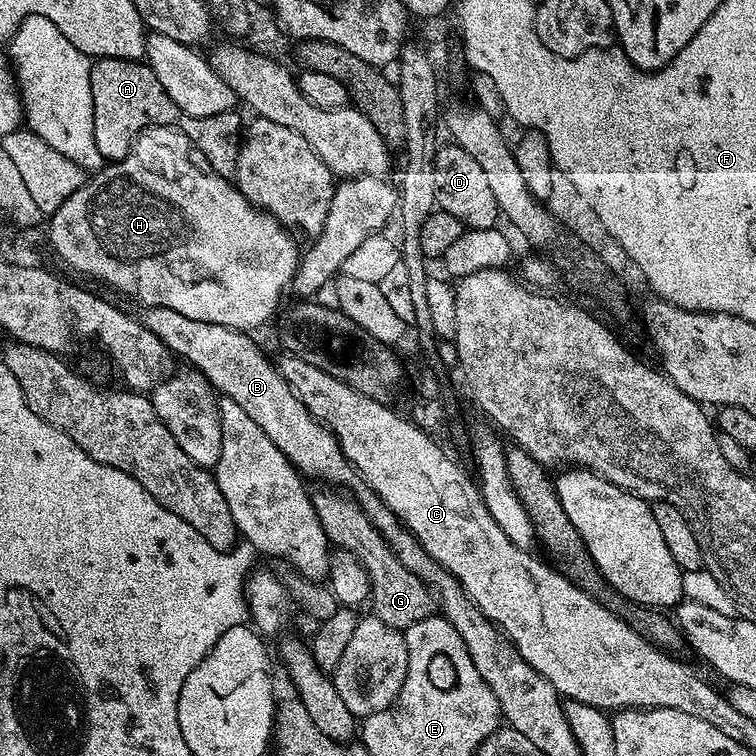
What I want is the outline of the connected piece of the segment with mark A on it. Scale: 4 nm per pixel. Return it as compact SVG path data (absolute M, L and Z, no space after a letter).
M105 56L92 60L90 98L94 98L94 143L98 146L98 154L102 154L105 161L115 162L126 158L133 139L144 128L151 128L153 124L172 126L177 123L176 119L180 119L179 127L192 139L207 167L219 176L235 177L242 139L239 111L223 112L206 118L182 115L178 106L170 102L170 94L162 90L162 82L154 78L154 70L149 64L140 60Z

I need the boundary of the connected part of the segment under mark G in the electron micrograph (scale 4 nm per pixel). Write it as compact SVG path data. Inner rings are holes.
M336 486L320 487L324 488L311 493L318 520L322 522L324 533L336 548L350 550L368 569L368 577L372 583L370 605L372 604L371 611L375 616L391 628L403 630L414 626L414 622L422 622L422 618L433 615L437 611L438 601L432 589L422 578L418 578L418 574L402 566L384 535L364 513L359 500Z

